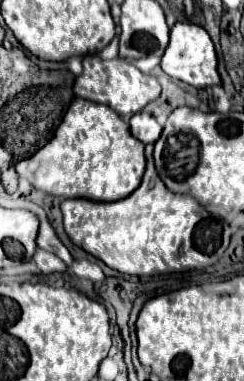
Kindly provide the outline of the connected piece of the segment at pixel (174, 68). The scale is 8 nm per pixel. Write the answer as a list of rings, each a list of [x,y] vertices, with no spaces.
[[[176,23],[174,27],[170,27],[170,43],[162,55],[160,65],[162,65],[166,75],[170,75],[172,79],[180,79],[180,81],[184,81],[196,89],[220,85],[220,75],[216,69],[216,65],[218,65],[216,51],[214,51],[210,35],[200,25]]]

